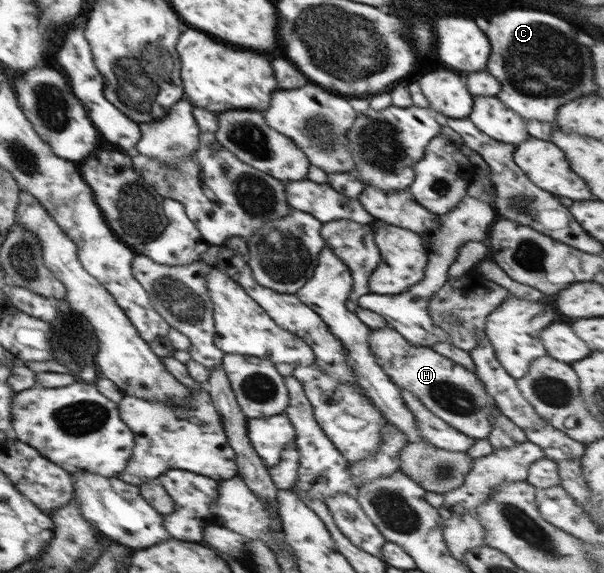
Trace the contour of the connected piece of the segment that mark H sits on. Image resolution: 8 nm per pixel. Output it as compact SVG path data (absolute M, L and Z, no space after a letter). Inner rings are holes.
M391 327L374 328L370 330L368 343L373 354L377 357L377 364L385 371L385 374L401 390L412 392L435 416L444 420L449 426L474 439L487 439L492 429L490 412L497 407L494 398L485 390L480 378L469 372L464 366L453 362L450 358L441 356L432 347L417 346L411 344L402 334Z

